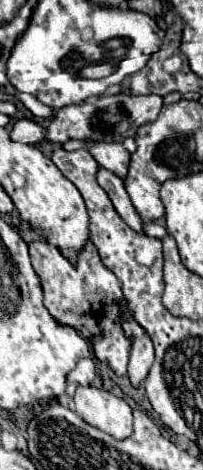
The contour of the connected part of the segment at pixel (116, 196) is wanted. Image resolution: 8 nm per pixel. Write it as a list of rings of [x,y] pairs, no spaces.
[[[99,168],[97,170],[97,182],[99,186],[109,194],[115,210],[119,212],[119,216],[129,224],[129,228],[133,228],[137,234],[145,234],[143,230],[143,218],[139,216],[139,212],[133,208],[133,202],[123,186],[123,180],[113,176],[113,172]]]

